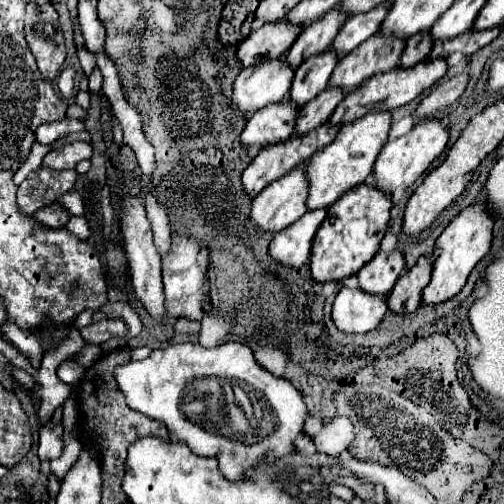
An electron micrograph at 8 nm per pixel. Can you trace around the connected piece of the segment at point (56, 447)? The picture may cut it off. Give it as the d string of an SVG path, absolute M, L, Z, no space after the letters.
M50 423L40 427L40 447L38 447L38 457L44 459L54 459L60 457L62 453L62 425L52 427Z

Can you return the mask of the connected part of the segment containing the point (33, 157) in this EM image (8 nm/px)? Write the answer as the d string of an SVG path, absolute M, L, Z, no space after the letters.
M36 141L36 143L32 145L32 149L30 149L28 159L26 159L26 161L20 165L20 169L16 171L12 183L18 187L18 185L26 179L26 175L30 175L30 169L32 169L32 167L40 167L40 165L42 165L42 157L44 157L48 151L50 151L50 145L40 145L40 143Z

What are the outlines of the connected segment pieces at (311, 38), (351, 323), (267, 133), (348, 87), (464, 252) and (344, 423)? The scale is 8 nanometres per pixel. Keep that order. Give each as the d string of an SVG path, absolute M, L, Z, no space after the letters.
M332 9L328 15L324 15L324 19L318 19L316 23L308 25L308 29L304 29L298 35L298 39L294 41L294 45L290 47L286 55L288 67L296 69L300 67L300 63L304 63L304 59L324 53L332 45L344 21L346 21L346 15Z
M342 287L332 305L332 321L344 333L366 333L366 331L372 331L374 327L378 327L378 323L382 321L386 311L388 311L386 295L370 295L370 293L364 293L362 289Z
M288 99L260 109L248 119L240 135L242 147L244 149L250 149L250 147L264 149L264 147L288 141L294 131L296 115L298 115L298 109Z
M376 33L338 61L328 85L340 87L344 95L348 95L356 91L366 79L396 69L402 49L402 39L382 39Z
M482 203L464 209L454 221L440 233L436 239L436 249L430 257L432 263L432 281L422 291L422 305L438 305L452 297L456 297L468 281L470 271L476 267L480 259L484 259L492 245L492 227L494 219L484 209Z
M336 417L336 419L332 419L314 437L318 453L336 455L336 457L346 455L352 449L354 441L356 441L356 435L354 435L352 421L348 417Z

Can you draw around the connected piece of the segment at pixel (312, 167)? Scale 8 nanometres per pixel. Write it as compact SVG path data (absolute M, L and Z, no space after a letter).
M370 113L350 125L344 125L336 139L324 147L324 151L318 151L312 155L312 159L306 163L304 173L308 177L308 199L306 199L306 209L316 211L316 209L328 209L334 201L338 201L344 193L354 189L356 185L362 185L366 177L372 173L374 161L380 153L380 149L386 143L390 129L390 113Z

